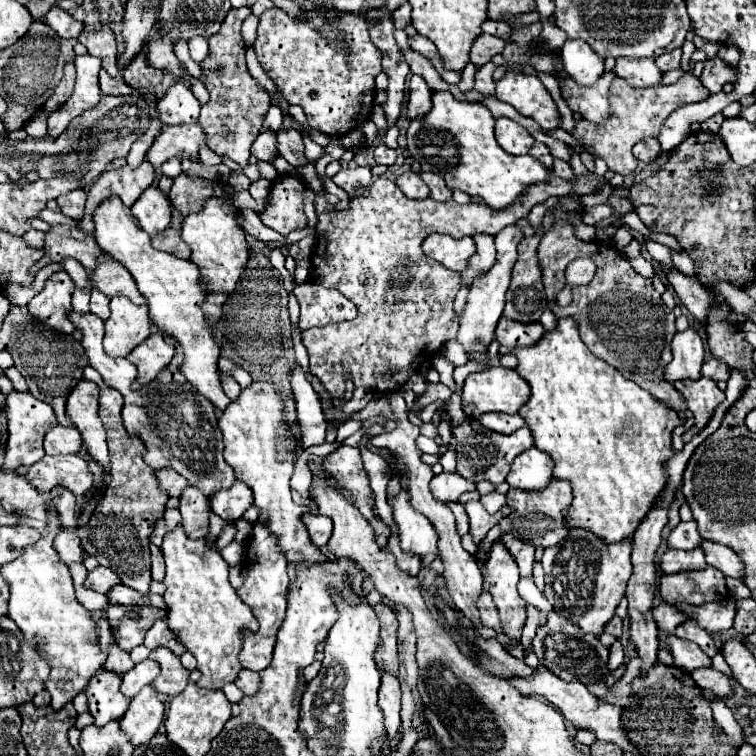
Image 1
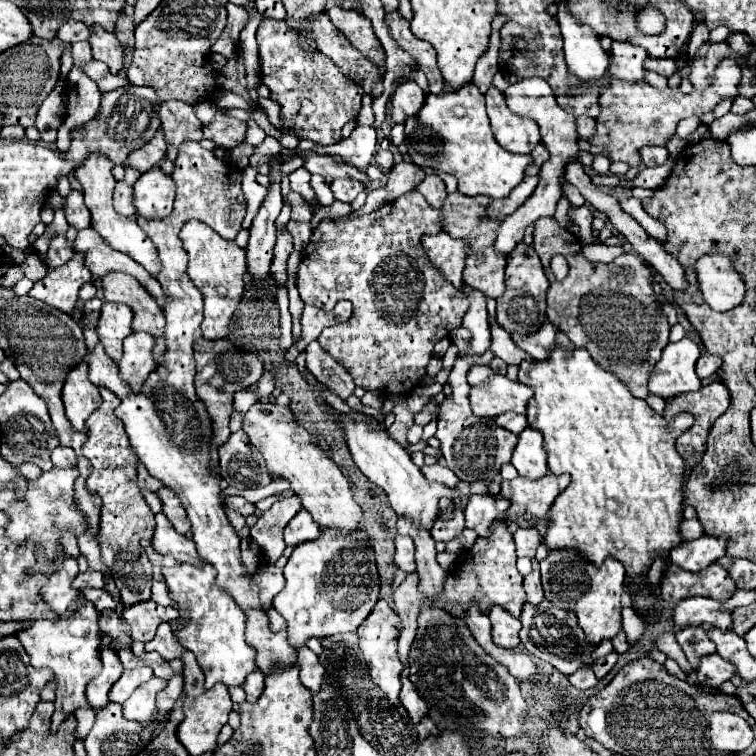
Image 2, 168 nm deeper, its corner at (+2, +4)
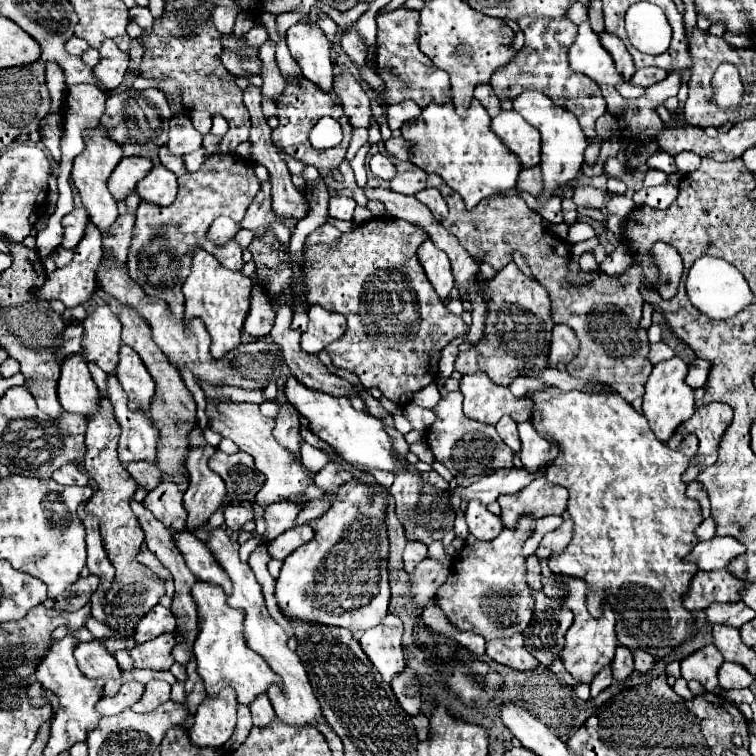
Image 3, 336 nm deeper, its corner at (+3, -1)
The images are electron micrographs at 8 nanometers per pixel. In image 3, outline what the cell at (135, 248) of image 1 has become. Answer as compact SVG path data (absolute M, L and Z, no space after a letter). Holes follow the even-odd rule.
M96 127L96 131L88 131L88 147L84 149L82 155L78 155L74 159L74 167L72 167L72 181L74 187L80 191L82 203L90 215L90 221L102 231L102 235L108 235L110 225L116 221L118 217L118 207L116 201L112 197L112 193L108 191L108 177L112 175L112 171L116 169L116 165L120 163L120 159L124 157L124 153L120 151L120 147L116 147L108 135L104 135L104 131L100 131L100 127Z

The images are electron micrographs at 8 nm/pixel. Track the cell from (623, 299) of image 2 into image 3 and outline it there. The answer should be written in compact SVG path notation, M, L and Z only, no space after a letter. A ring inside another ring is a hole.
M428 175L428 187L440 189L450 209L442 225L452 235L456 235L460 245L470 253L474 261L488 263L496 271L500 271L512 261L512 251L522 251L532 269L532 275L540 283L544 283L544 287L548 287L552 301L552 321L568 325L580 341L578 355L566 365L566 371L572 377L594 377L606 383L610 389L618 391L620 397L628 403L644 395L644 385L654 365L648 359L648 329L640 327L644 305L640 289L650 287L650 283L644 283L640 263L632 263L620 275L606 275L604 271L572 273L568 269L570 245L564 239L548 233L548 229L542 225L542 217L536 211L532 211L518 195L500 195L484 199L478 203L478 207L466 209L462 197L454 189L450 189L440 175Z

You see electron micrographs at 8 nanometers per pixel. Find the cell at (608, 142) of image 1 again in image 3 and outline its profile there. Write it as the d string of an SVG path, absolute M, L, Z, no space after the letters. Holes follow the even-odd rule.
M722 63L718 65L714 79L714 101L720 109L738 109L742 101L742 81L738 67L734 63Z

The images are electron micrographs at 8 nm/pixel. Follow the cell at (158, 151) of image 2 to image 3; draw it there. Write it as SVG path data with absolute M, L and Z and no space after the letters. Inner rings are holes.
M124 157L108 181L108 189L114 199L124 199L130 191L134 191L136 183L144 179L152 167L154 163L148 157Z

